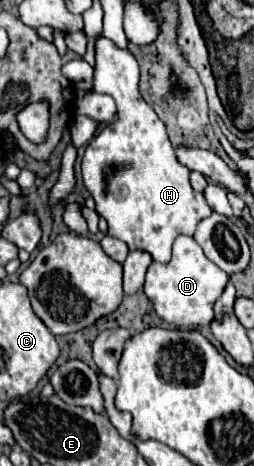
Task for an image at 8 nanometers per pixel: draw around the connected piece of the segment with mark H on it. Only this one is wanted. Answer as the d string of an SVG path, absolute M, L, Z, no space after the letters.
M98 34L94 40L94 60L96 60L94 90L110 94L116 100L118 114L86 146L86 152L82 158L84 184L96 202L96 212L108 220L108 234L110 236L124 240L130 250L140 248L140 250L150 252L156 262L168 262L174 238L180 234L192 236L198 222L208 218L212 214L212 210L206 204L204 196L196 194L192 190L190 170L178 162L176 152L166 136L164 124L160 122L160 118L156 116L152 106L148 106L140 98L140 92L138 92L140 70L138 70L136 58L130 52L118 48L110 38L104 38L102 34Z

